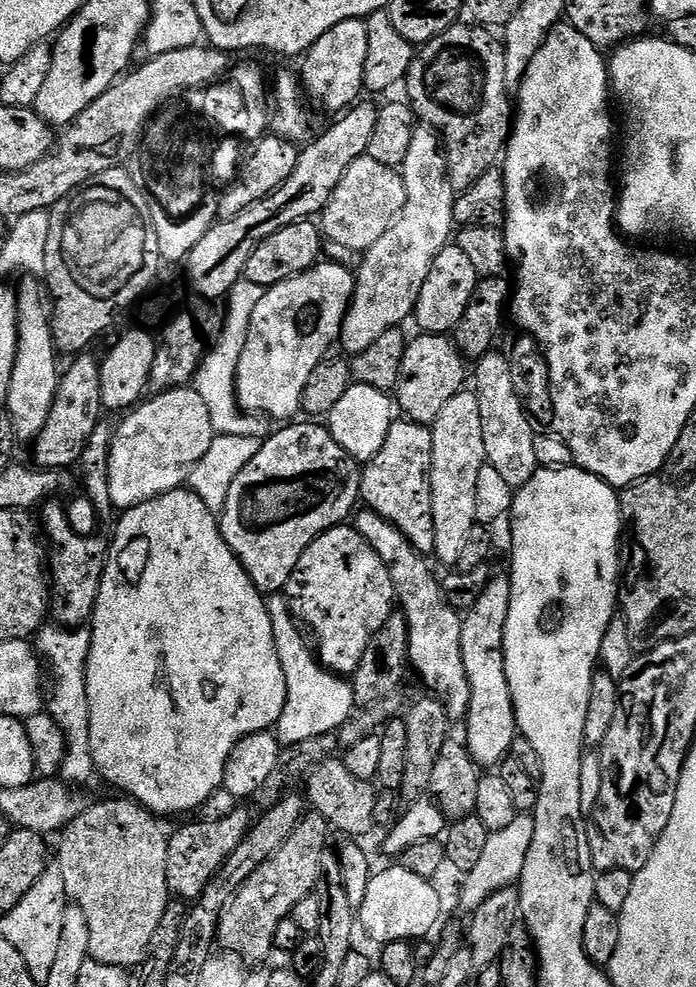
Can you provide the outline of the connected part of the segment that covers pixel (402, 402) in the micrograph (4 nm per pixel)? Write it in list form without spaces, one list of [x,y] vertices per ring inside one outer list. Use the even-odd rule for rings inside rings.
[[[416,334],[408,340],[406,354],[402,358],[402,370],[394,393],[395,403],[407,419],[431,426],[438,414],[442,414],[446,402],[465,391],[464,379],[467,376],[469,379],[469,365],[451,335]]]

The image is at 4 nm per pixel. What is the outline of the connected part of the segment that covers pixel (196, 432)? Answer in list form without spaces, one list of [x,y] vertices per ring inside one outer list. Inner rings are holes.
[[[195,387],[172,388],[169,392],[159,393],[151,398],[145,399],[139,407],[125,415],[128,417],[121,424],[115,425],[116,437],[110,450],[108,498],[111,507],[116,510],[127,510],[167,492],[173,492],[175,488],[185,487],[194,466],[202,462],[202,454],[210,450],[214,435],[210,426],[210,413],[206,410],[206,402],[202,402],[202,398],[196,393]]]

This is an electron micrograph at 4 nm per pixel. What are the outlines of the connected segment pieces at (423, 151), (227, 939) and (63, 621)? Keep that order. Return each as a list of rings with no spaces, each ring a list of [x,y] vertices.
[[[417,127],[414,142],[410,142],[410,150],[406,154],[402,175],[406,186],[406,206],[402,206],[400,216],[390,226],[390,230],[386,230],[386,234],[382,234],[382,238],[378,238],[378,242],[374,242],[374,246],[363,253],[361,260],[364,261],[360,264],[360,272],[358,268],[355,273],[356,289],[338,341],[339,347],[344,347],[349,357],[367,350],[373,342],[382,338],[382,334],[386,334],[391,328],[400,328],[403,320],[415,313],[418,294],[422,294],[422,282],[426,282],[426,274],[430,274],[434,258],[438,258],[443,248],[449,247],[454,236],[454,202],[458,193],[448,183],[448,162],[436,129]]]
[[[305,815],[285,844],[242,882],[220,915],[218,944],[223,951],[238,954],[252,966],[263,965],[267,961],[264,959],[273,955],[278,925],[292,915],[294,906],[298,906],[302,898],[317,891],[322,874],[322,854],[329,847],[328,835],[330,829],[322,817]]]
[[[53,498],[44,501],[42,511],[44,511],[44,520],[42,519],[42,532],[46,537],[47,543],[50,545],[50,584],[62,599],[55,601],[54,607],[51,609],[50,616],[57,625],[66,628],[78,628],[87,625],[92,618],[92,611],[96,605],[98,598],[98,590],[102,582],[102,574],[104,566],[108,563],[109,541],[102,538],[103,535],[79,536],[73,530],[68,521],[68,509],[63,503],[59,504],[59,499]]]

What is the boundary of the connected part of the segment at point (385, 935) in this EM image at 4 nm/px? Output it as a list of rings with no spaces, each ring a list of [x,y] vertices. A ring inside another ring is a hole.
[[[399,866],[388,868],[385,872],[377,871],[372,877],[370,887],[366,890],[366,898],[358,909],[358,924],[380,940],[381,945],[395,940],[415,942],[427,937],[428,932],[442,920],[439,910],[439,898],[435,893],[431,880],[418,878],[418,874],[410,874],[410,870]]]

